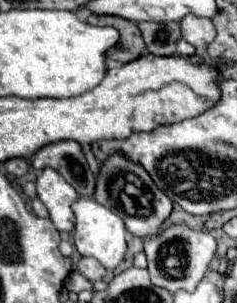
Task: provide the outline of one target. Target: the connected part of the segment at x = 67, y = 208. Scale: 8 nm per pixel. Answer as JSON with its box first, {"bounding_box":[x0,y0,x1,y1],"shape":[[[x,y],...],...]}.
{"bounding_box":[37,168,79,232],"shape":[[[45,168],[37,178],[37,196],[49,210],[49,218],[59,232],[71,232],[75,228],[75,216],[71,204],[79,198],[73,186],[53,168]]]}

